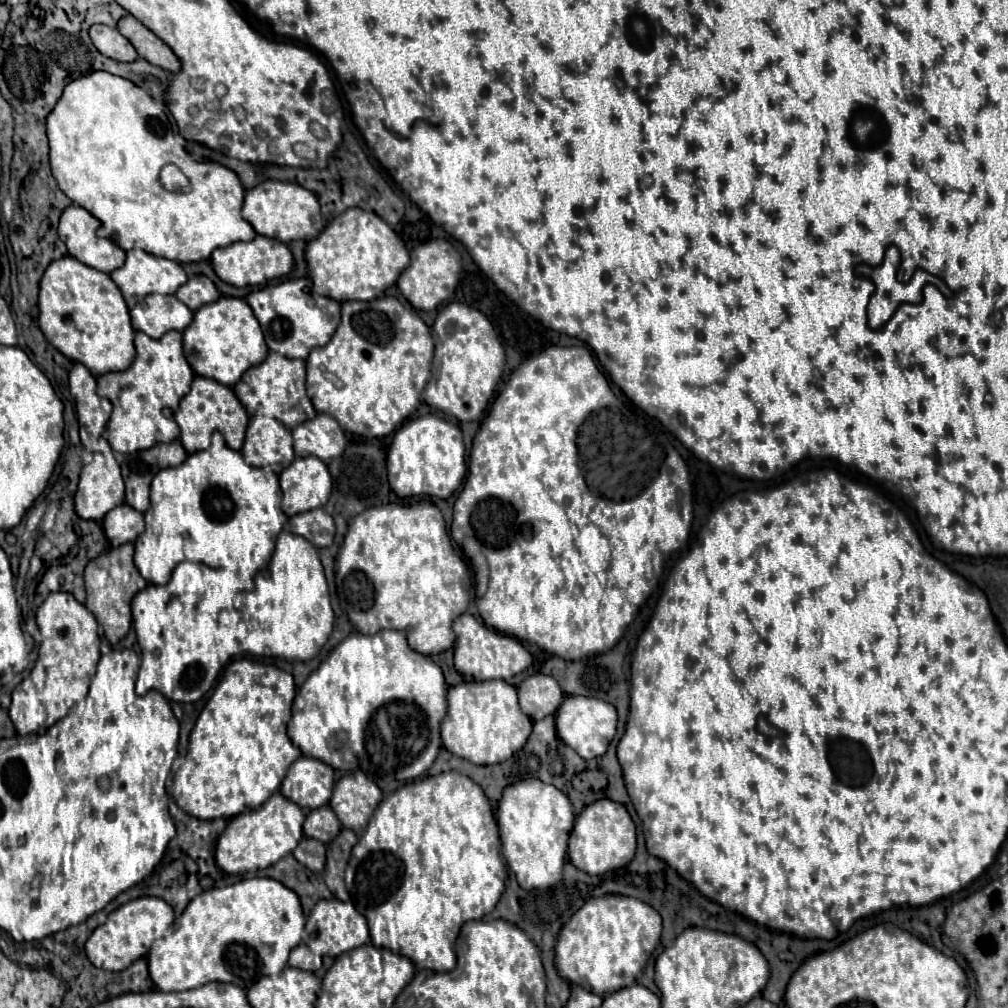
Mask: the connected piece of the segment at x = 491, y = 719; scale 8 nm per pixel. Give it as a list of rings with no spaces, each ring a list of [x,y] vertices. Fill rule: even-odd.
[[[503,679],[465,681],[447,691],[447,715],[441,723],[441,741],[447,751],[475,765],[495,765],[519,751],[532,732],[532,720],[521,711],[517,689]]]

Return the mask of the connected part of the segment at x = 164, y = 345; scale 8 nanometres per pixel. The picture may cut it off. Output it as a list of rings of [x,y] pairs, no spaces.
[[[137,331],[135,349],[137,355],[131,367],[97,377],[97,395],[107,397],[113,405],[113,413],[107,423],[107,441],[111,449],[119,453],[135,453],[149,449],[155,443],[179,439],[175,411],[193,381],[193,369],[183,355],[183,337],[179,331],[169,331],[161,339],[151,339]]]

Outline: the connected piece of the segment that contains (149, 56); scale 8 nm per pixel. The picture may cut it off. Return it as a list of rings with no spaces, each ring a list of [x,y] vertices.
[[[131,15],[123,17],[117,27],[119,27],[121,35],[127,37],[131,41],[131,45],[137,49],[139,57],[147,59],[149,63],[153,63],[165,71],[171,71],[171,73],[181,71],[181,61],[171,51],[171,47],[167,43],[163,43],[153,31],[149,31],[135,17],[131,17]]]

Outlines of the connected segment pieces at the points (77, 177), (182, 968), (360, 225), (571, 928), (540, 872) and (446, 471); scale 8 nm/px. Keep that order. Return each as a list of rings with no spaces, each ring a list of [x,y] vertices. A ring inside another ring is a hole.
[[[93,71],[67,83],[61,99],[47,117],[47,137],[49,137],[49,163],[59,189],[79,207],[101,219],[103,227],[99,237],[113,239],[123,251],[141,247],[153,255],[173,259],[177,263],[209,259],[211,251],[235,241],[251,241],[257,233],[241,217],[241,205],[245,189],[241,179],[229,167],[217,161],[201,161],[199,157],[187,155],[179,139],[173,135],[171,123],[163,107],[157,105],[151,95],[121,79],[119,75],[107,71]],[[165,163],[177,163],[181,171],[191,179],[189,193],[169,193],[159,181],[157,173]]]
[[[253,877],[227,887],[213,887],[195,895],[185,911],[175,919],[167,935],[163,935],[161,943],[149,951],[149,975],[157,989],[165,993],[195,989],[209,981],[225,981],[239,985],[241,989],[249,989],[261,975],[277,975],[285,969],[289,953],[301,943],[303,927],[305,915],[301,909],[301,901],[297,899],[297,895],[293,895],[293,891],[281,887],[281,883],[277,883],[275,879]]]
[[[351,207],[337,215],[305,251],[309,277],[319,295],[335,301],[377,299],[391,287],[409,265],[409,251],[397,233],[373,211]]]
[[[623,895],[593,897],[561,927],[555,945],[555,965],[563,979],[603,997],[635,983],[659,937],[661,915],[647,903]]]
[[[523,779],[509,787],[505,787],[503,797],[497,807],[497,823],[501,833],[501,853],[511,867],[511,871],[517,875],[517,881],[523,889],[545,889],[561,881],[561,869],[567,855],[567,839],[573,829],[573,807],[569,799],[557,791],[557,787],[541,783],[539,779]]]
[[[433,413],[407,421],[393,435],[387,455],[389,485],[399,497],[439,497],[447,499],[463,483],[467,473],[465,443],[459,425]]]

